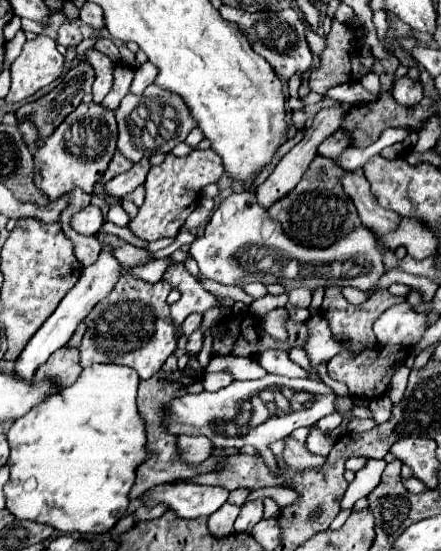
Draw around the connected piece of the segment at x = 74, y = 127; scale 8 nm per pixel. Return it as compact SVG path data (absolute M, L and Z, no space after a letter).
M81 103L55 131L41 149L35 153L35 183L51 199L59 199L67 191L81 187L91 193L93 185L101 181L117 141L117 121L115 111L103 107L101 103Z

